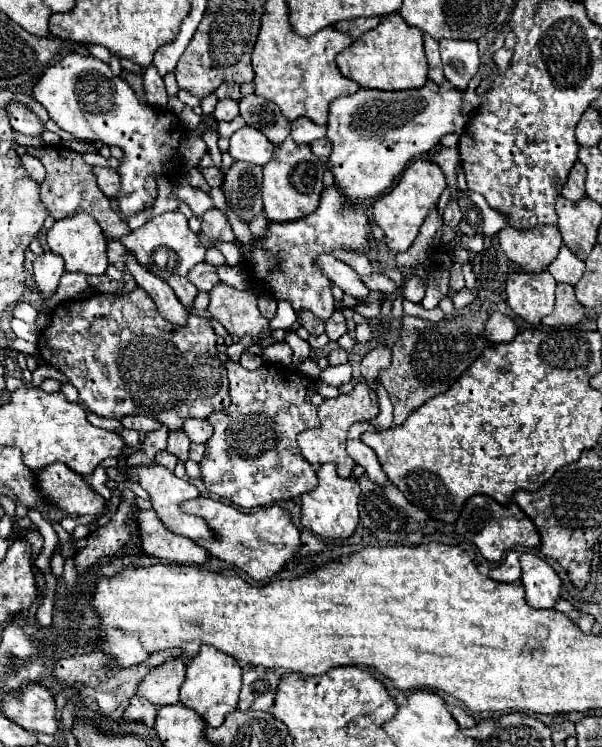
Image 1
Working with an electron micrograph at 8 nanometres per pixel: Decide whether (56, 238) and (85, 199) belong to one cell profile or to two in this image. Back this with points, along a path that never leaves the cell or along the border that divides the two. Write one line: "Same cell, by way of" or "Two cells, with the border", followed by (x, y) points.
Two cells, with the border (56, 221), (76, 213), (87, 213), (93, 216), (99, 223), (106, 241)

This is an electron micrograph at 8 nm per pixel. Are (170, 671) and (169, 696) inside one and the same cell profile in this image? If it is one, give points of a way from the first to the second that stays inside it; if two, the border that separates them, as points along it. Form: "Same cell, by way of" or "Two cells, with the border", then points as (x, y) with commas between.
Same cell, by way of (171, 695)

